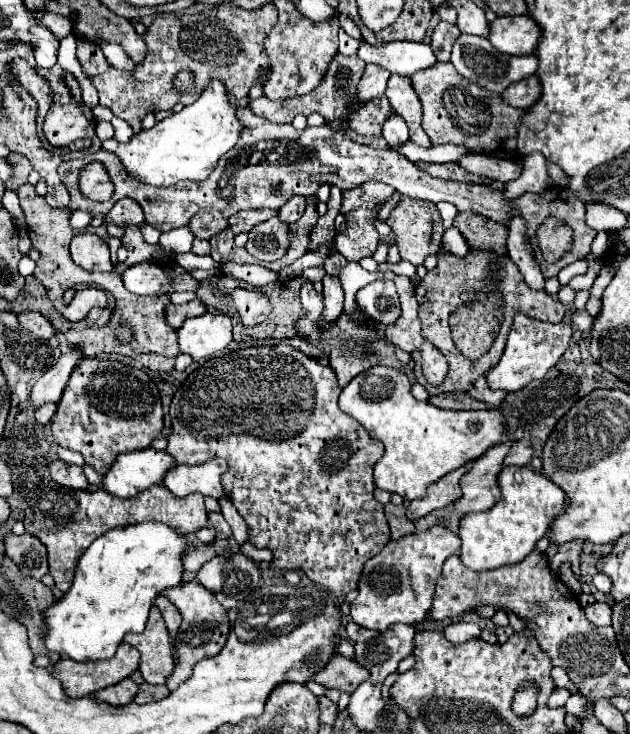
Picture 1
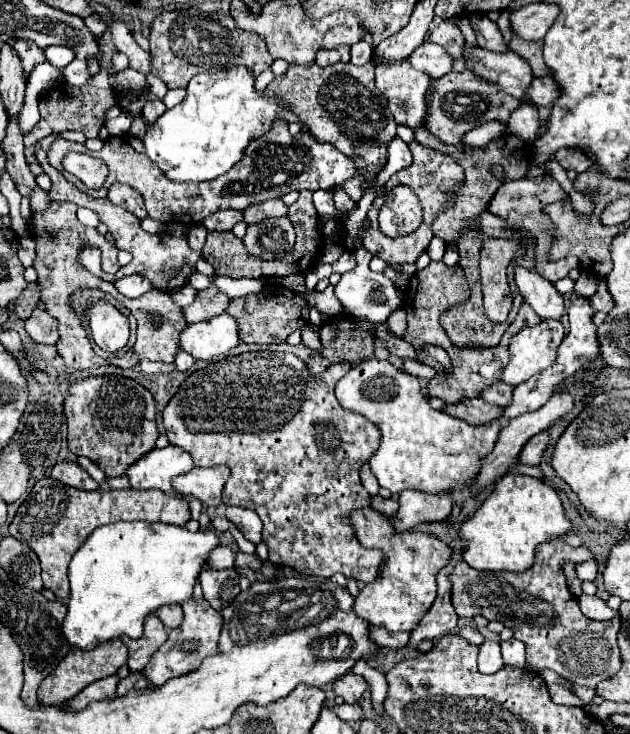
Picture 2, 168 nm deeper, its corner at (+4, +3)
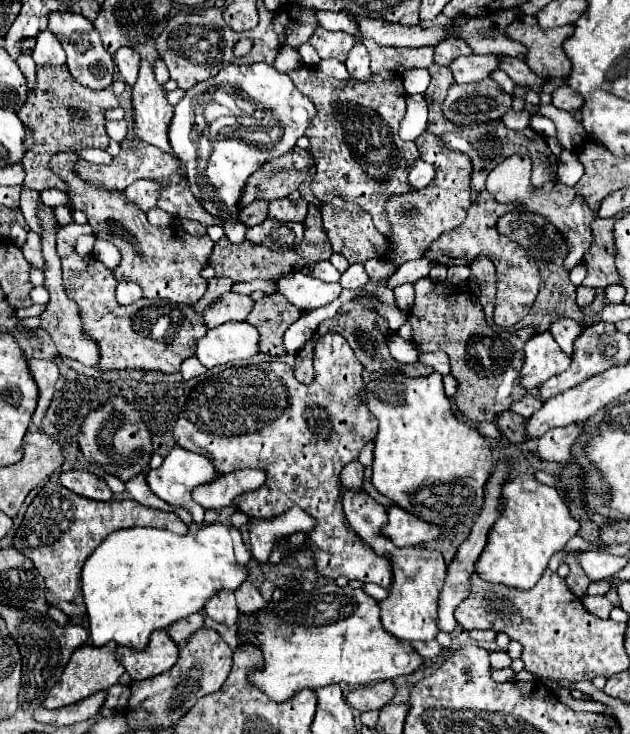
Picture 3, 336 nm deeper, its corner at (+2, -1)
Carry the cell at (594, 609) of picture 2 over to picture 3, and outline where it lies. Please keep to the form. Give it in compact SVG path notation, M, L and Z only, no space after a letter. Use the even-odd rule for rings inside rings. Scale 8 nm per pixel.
M586 597L584 601L584 607L594 613L596 617L600 619L608 619L610 617L610 611L612 611L612 603L606 599L606 597Z

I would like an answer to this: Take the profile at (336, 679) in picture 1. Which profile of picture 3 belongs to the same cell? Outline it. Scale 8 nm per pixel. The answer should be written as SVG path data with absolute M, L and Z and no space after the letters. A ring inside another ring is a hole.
M384 681L384 683L374 683L374 685L366 685L366 687L350 691L346 701L356 711L364 713L364 711L380 711L384 705L390 703L394 695L396 695L394 683Z

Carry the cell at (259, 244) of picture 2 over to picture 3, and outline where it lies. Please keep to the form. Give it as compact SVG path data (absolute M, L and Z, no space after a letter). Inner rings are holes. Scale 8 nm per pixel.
M266 219L264 223L250 227L246 233L246 239L258 245L266 245L272 251L278 251L282 247L284 251L292 251L304 239L304 225Z

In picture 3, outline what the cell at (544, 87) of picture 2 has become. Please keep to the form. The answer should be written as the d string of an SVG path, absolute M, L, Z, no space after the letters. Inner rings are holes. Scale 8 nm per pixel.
M562 85L558 87L554 93L552 93L552 103L562 109L562 111L568 111L568 113L576 113L580 111L584 99L578 91L574 91L570 85Z

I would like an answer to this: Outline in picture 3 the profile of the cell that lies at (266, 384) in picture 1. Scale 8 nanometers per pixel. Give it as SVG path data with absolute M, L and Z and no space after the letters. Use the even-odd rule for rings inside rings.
M326 333L326 335L322 335L322 339L318 339L316 345L314 345L314 373L316 373L316 377L314 377L314 381L312 381L310 385L300 383L300 381L294 377L292 367L288 367L286 363L278 363L278 361L274 361L274 363L254 363L254 365L242 365L242 367L228 367L228 369L224 369L224 371L212 373L212 375L208 375L204 381L200 381L200 383L192 389L190 397L186 399L186 405L184 405L184 409L182 409L182 413L180 413L178 421L176 421L174 439L176 439L176 443L178 443L180 447L184 447L184 449L190 449L190 451L196 451L196 453L202 451L208 459L212 459L212 463L216 465L216 469L218 469L220 473L230 473L230 471L234 471L234 469L246 469L246 467L264 469L264 471L268 473L266 483L264 483L258 491L254 491L254 493L244 493L244 495L240 495L240 497L234 501L236 509L240 509L240 511L244 511L244 513L248 513L248 515L252 515L252 517L260 517L260 519L276 517L276 515L280 515L280 513L284 513L284 511L288 511L290 507L296 507L296 505L298 505L302 511L310 513L310 515L316 519L316 527L314 527L312 533L308 533L308 541L310 541L308 547L310 547L312 553L314 553L314 561L316 561L318 573L320 573L322 577L326 577L326 579L338 579L340 575L344 575L344 577L348 577L348 579L360 579L360 581L364 581L364 583L376 583L376 585L380 585L380 587L384 587L384 589L390 589L390 583L392 583L392 567L390 567L390 561L388 561L388 559L382 559L380 555L376 555L374 549L368 547L368 543L362 543L362 539L350 529L350 525L348 525L348 521L346 521L346 517L344 517L344 511L342 511L340 471L342 471L342 467L344 467L346 463L358 459L360 449L362 449L368 441L372 441L372 439L376 437L376 431L378 431L378 421L376 421L376 417L366 409L366 405L364 405L364 403L360 401L360 397L358 397L358 391L364 387L364 381L362 381L362 365L358 363L358 359L354 357L350 345L346 343L346 339L344 339L342 335L338 335L338 333Z

